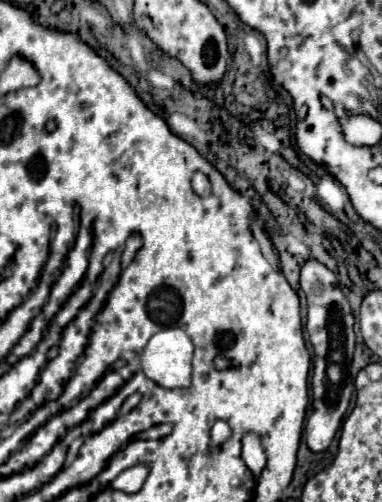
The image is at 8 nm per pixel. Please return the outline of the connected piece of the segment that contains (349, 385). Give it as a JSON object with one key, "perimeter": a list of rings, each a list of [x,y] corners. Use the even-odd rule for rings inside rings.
{"perimeter":[[[309,258],[301,268],[301,288],[307,294],[309,304],[309,320],[307,330],[311,344],[315,348],[315,362],[313,362],[313,404],[311,416],[305,424],[307,446],[313,452],[327,450],[331,440],[335,438],[339,424],[349,408],[349,400],[353,394],[353,378],[351,378],[351,358],[355,348],[355,332],[353,332],[353,314],[349,308],[349,300],[345,298],[337,276],[319,260]]]}

